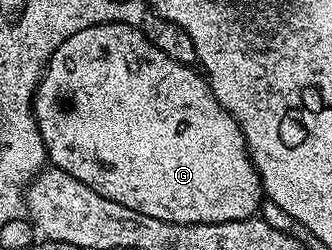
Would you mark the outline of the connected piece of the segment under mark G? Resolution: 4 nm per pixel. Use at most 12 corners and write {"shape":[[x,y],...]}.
{"shape":[[110,20],[63,40],[48,161],[188,226],[261,177],[193,66]]}

